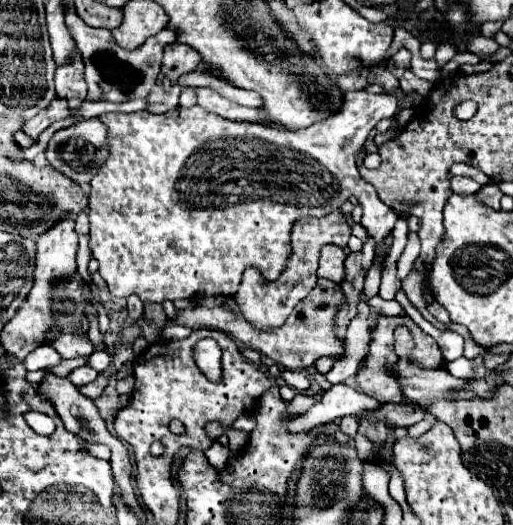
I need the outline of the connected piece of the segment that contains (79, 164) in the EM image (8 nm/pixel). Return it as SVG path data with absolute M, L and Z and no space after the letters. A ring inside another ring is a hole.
M97 117L85 119L77 125L71 125L67 129L59 129L53 133L49 145L47 145L47 159L53 165L53 169L61 171L69 179L77 181L79 185L89 185L89 181L95 177L97 169L105 163L105 157L109 157L109 145L107 145L107 129L105 123Z

